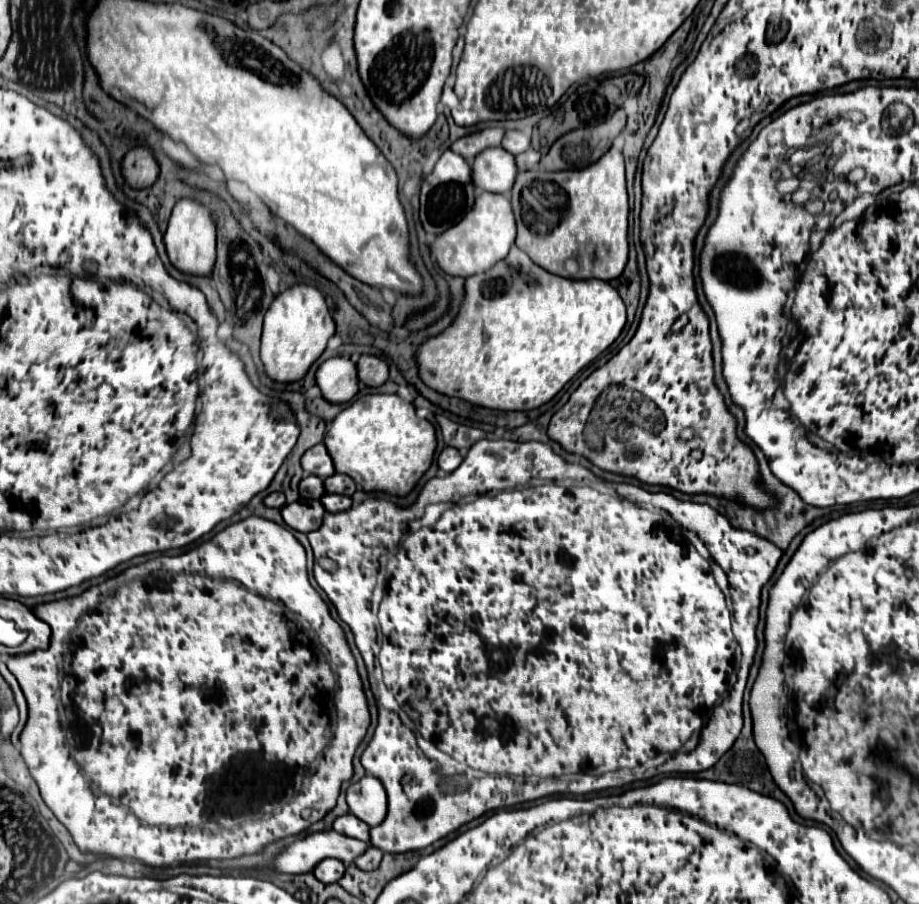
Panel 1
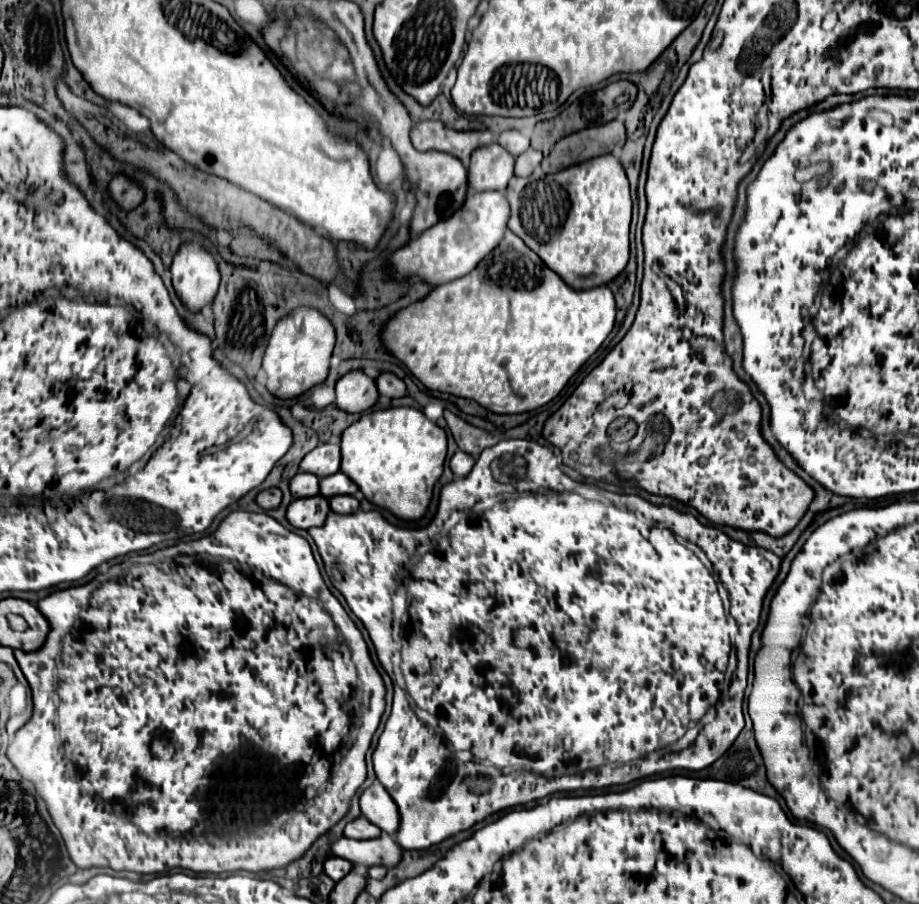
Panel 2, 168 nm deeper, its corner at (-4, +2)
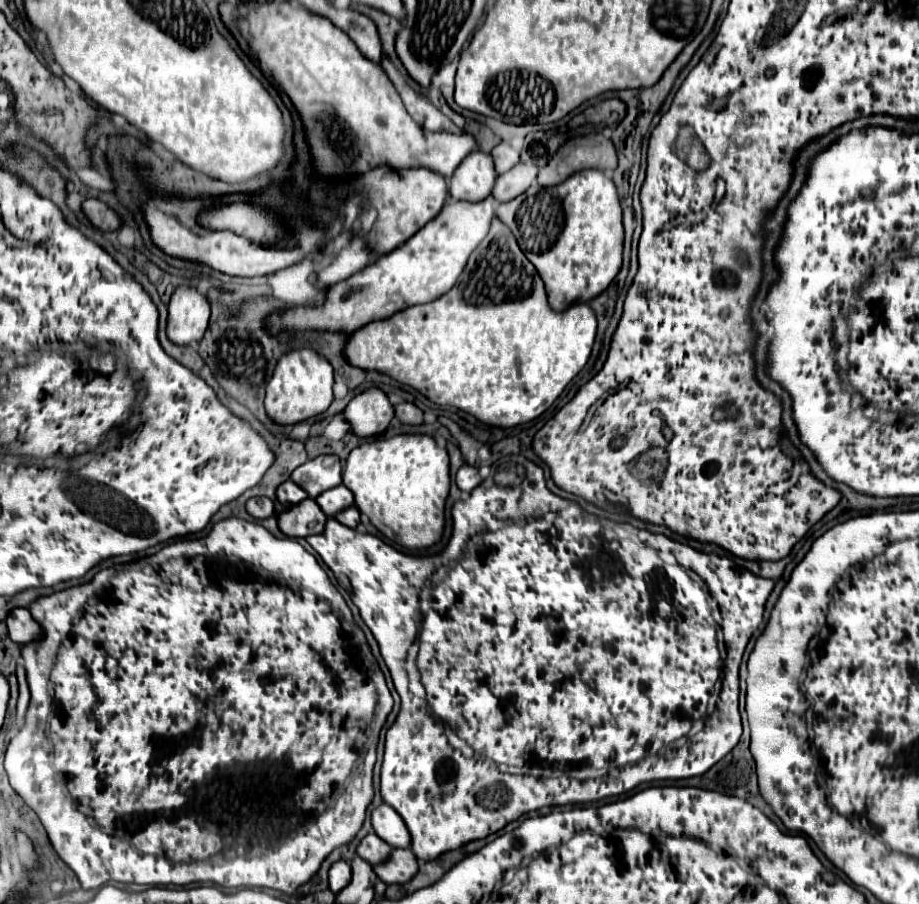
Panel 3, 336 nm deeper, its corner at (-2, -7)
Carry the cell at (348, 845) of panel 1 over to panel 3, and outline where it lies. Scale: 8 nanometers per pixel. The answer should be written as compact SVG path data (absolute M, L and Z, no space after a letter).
M396 848L384 864L374 866L374 872L386 884L406 884L418 872L418 862L410 848Z

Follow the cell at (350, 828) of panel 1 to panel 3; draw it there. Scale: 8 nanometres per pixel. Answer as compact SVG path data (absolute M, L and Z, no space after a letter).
M368 834L360 842L356 854L362 856L364 860L368 860L370 864L374 864L374 862L386 862L386 854L390 854L390 850L392 848L386 842L382 842L382 838L378 838L376 834Z

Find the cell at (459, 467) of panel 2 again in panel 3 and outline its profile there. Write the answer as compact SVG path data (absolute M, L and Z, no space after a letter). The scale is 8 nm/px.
M464 464L456 474L456 484L462 492L470 494L470 490L474 490L474 486L478 486L480 482L482 482L482 476L478 474L478 468L474 468L474 466Z

